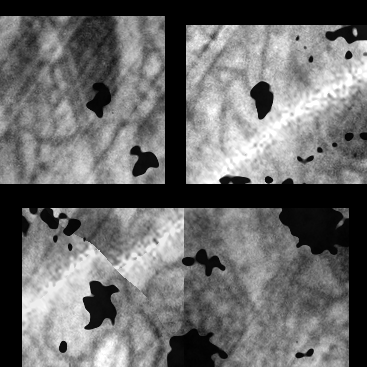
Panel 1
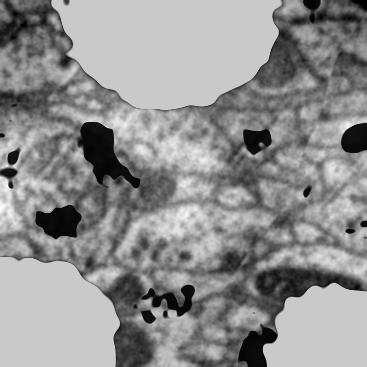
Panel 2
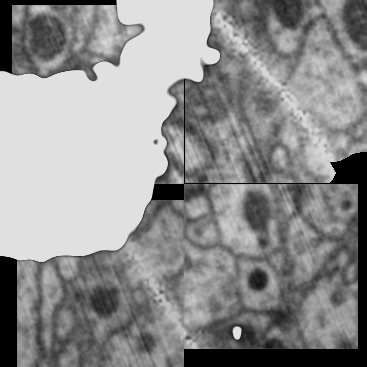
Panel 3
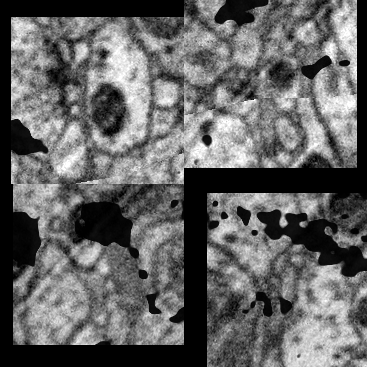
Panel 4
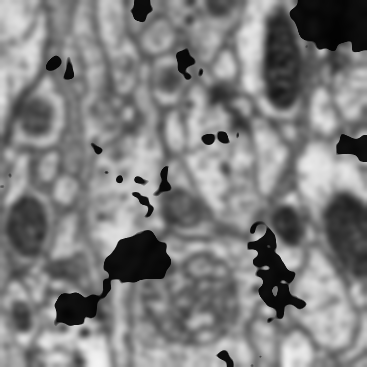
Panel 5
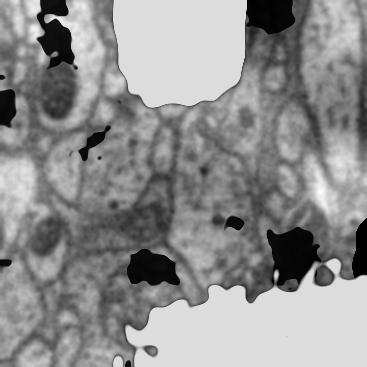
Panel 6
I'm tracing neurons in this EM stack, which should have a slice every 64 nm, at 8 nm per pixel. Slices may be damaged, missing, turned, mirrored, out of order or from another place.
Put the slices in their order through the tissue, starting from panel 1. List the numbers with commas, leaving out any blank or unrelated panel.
1, 2, 5, 6, 4, 3

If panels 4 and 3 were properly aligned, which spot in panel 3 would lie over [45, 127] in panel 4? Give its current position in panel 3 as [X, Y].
[320, 210]

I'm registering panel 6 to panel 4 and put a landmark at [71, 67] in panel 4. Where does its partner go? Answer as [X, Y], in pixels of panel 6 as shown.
[24, 47]

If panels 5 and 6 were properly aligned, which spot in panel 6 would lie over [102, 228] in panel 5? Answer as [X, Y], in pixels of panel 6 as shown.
[232, 240]

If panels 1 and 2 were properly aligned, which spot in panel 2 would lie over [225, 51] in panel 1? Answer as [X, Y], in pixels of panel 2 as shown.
[340, 185]

